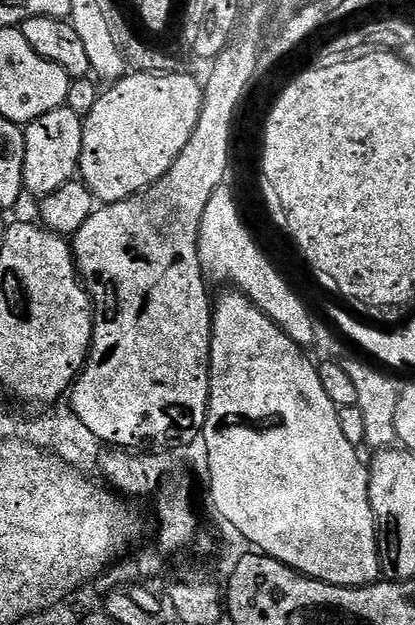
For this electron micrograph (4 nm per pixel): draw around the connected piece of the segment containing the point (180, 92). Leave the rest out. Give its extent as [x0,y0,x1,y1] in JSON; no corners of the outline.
[79,73,204,203]

